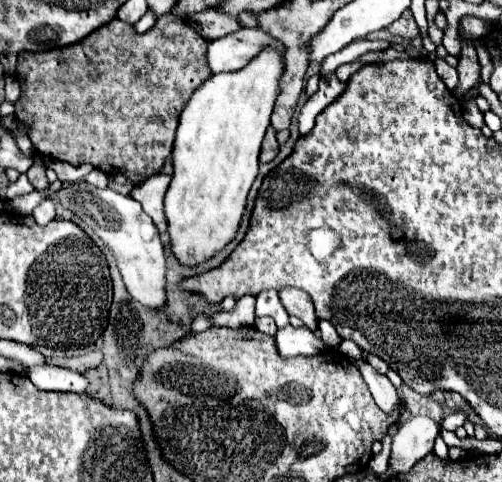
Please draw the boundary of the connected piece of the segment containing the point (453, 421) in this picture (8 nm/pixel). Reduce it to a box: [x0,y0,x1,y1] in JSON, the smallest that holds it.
[440,411,468,431]

